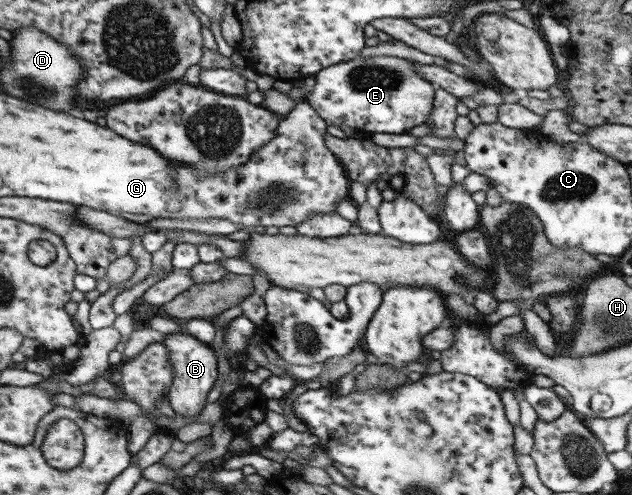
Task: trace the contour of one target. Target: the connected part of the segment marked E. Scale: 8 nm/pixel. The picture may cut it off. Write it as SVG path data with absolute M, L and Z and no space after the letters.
M359 53L351 60L324 67L313 75L315 83L305 101L316 111L326 125L336 128L349 127L373 133L407 133L411 128L427 121L432 108L435 90L412 68L412 63L403 58L373 56L361 58Z

